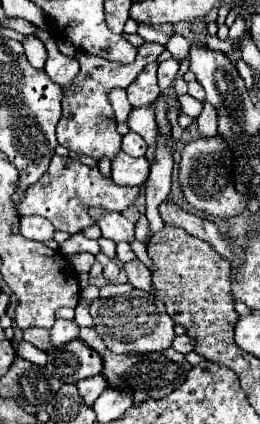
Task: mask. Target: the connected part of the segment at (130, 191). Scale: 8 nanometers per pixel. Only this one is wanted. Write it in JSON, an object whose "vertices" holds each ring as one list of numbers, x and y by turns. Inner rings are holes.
{"vertices":[[54,156,48,170,40,176,40,180,28,186,26,194,16,204,16,210,20,216,34,216,34,214,44,216,54,224,56,230,76,234,94,224,94,220,88,214,90,206,102,206,106,210,122,212,134,202,136,194,138,194,136,186,134,188,116,186,110,178,104,178,98,172,98,168,88,168,82,162,72,160,72,158]]}

